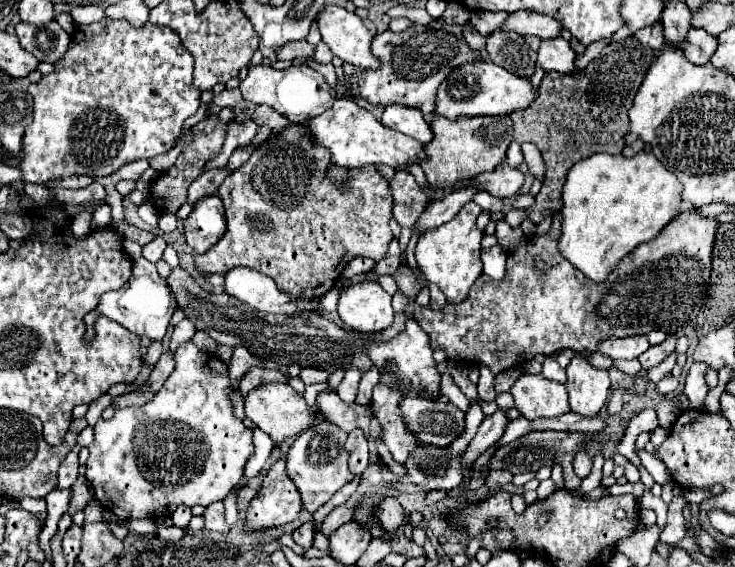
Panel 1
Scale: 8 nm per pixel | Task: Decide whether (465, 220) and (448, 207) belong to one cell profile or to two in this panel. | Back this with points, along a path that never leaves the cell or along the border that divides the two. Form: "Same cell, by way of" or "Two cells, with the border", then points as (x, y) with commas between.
Two cells, with the border (421, 236), (427, 230), (438, 228), (441, 224), (450, 222), (465, 204), (472, 201)

